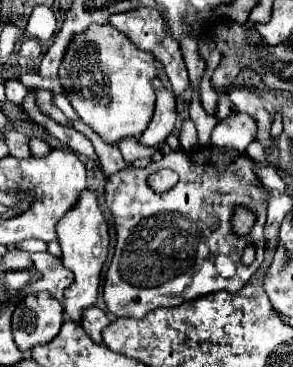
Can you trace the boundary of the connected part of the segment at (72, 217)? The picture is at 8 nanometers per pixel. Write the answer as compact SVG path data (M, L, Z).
M84 191L80 203L68 215L64 215L64 219L60 219L56 231L58 231L58 241L62 245L62 265L74 273L74 283L64 291L64 299L62 299L64 313L72 323L80 325L84 309L96 303L100 271L108 257L108 221L104 219L98 207L96 193Z

